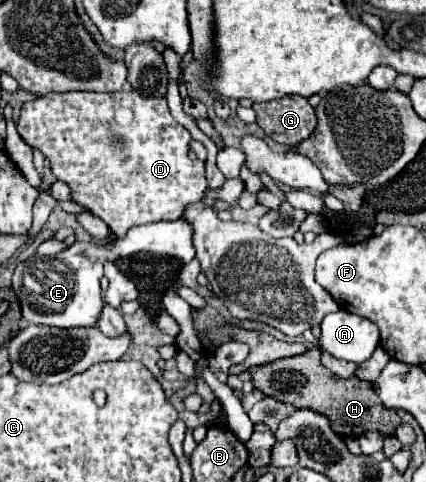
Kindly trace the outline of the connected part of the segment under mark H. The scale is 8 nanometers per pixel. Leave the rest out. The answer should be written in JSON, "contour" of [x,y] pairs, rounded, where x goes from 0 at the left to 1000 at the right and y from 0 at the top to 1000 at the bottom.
{"contour":[[[732,722],[718,734],[704,739],[681,739],[681,743],[657,743],[638,755],[601,759],[587,768],[596,805],[620,813],[624,822],[638,822],[657,834],[685,838],[690,846],[732,846],[761,863],[775,867],[779,888],[789,900],[817,909],[840,909],[854,896],[887,896],[906,909],[930,900],[930,888],[944,880],[939,863],[930,859],[925,846],[897,842],[892,826],[883,826],[878,801],[869,793],[840,788],[836,780],[803,788],[784,780],[756,751],[751,751],[751,726]]]}

